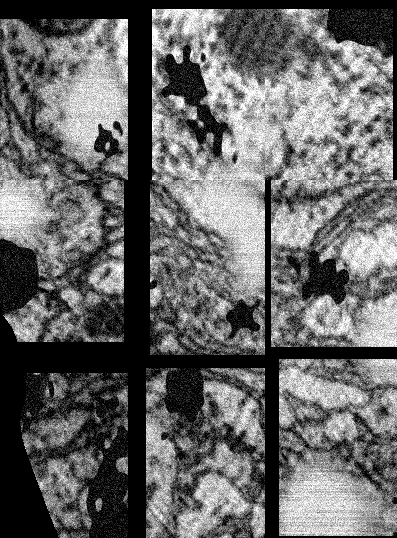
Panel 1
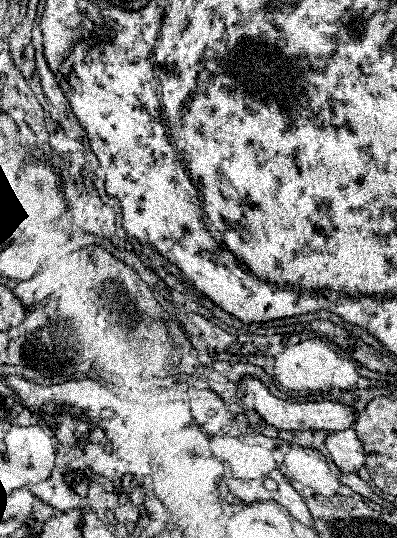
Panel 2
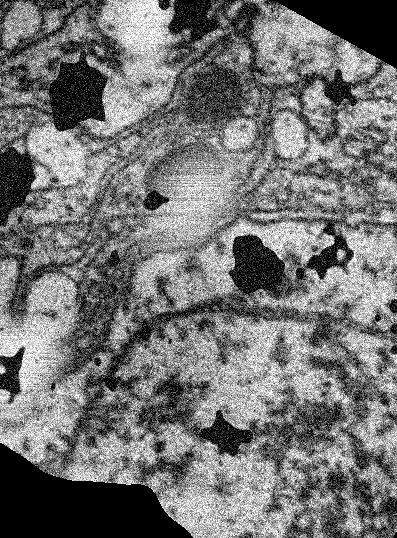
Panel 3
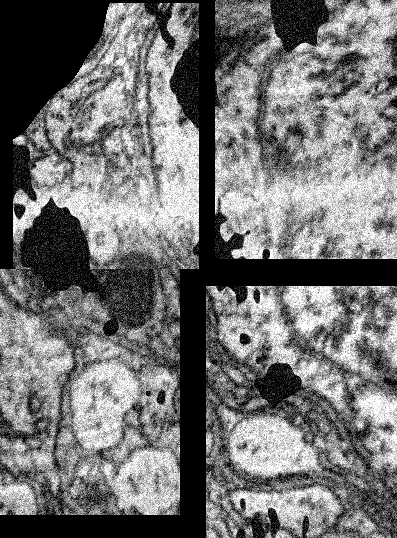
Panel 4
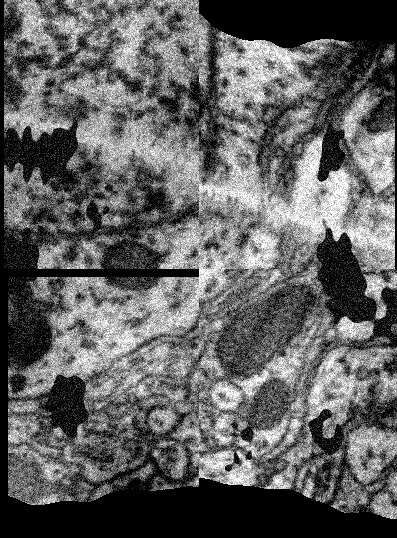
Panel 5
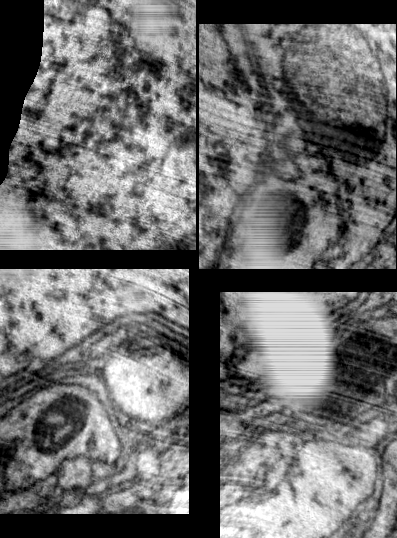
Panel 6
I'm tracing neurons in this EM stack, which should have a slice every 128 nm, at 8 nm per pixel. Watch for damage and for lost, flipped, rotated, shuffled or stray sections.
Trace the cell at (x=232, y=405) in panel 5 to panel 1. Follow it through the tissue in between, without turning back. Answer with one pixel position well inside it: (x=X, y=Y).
(x=113, y=277)

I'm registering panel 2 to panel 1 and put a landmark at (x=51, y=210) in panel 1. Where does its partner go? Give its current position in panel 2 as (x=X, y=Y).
(x=51, y=197)

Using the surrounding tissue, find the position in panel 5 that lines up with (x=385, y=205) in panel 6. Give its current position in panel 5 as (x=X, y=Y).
(x=91, y=366)

